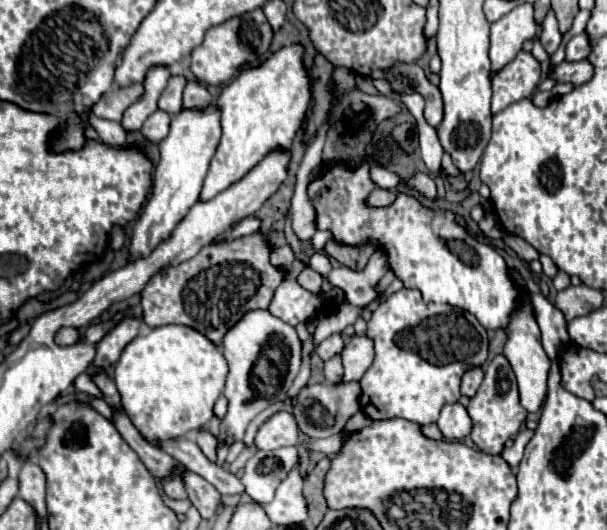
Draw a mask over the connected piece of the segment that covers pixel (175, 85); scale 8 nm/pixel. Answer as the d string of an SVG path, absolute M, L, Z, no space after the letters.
M182 75L170 77L168 87L166 87L164 93L160 95L158 107L160 107L162 111L170 113L170 115L180 113L180 109L182 109L182 91L184 91L184 85L186 85L186 77L182 77Z

